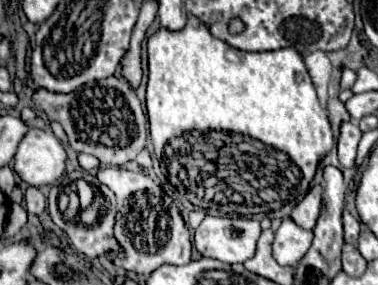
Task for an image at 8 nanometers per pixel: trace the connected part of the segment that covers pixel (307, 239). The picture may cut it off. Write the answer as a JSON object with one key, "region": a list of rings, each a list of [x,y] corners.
{"region":[[[284,219],[276,231],[272,245],[274,259],[284,267],[296,267],[312,243],[312,231],[298,227],[292,219]]]}

